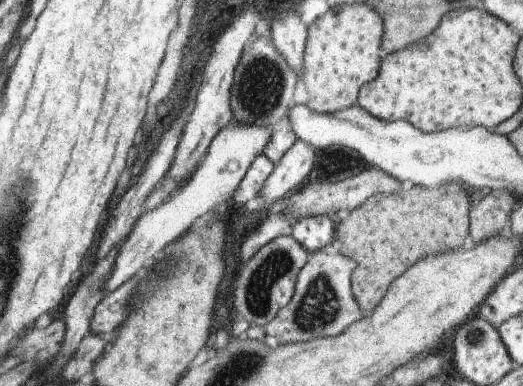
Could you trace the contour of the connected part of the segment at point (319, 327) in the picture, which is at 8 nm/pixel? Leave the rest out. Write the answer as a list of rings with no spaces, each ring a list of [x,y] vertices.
[[[334,241],[329,247],[308,254],[305,264],[297,273],[291,300],[264,327],[268,340],[279,346],[304,343],[316,338],[339,336],[345,328],[361,320],[361,313],[350,286],[355,260],[336,250]]]

